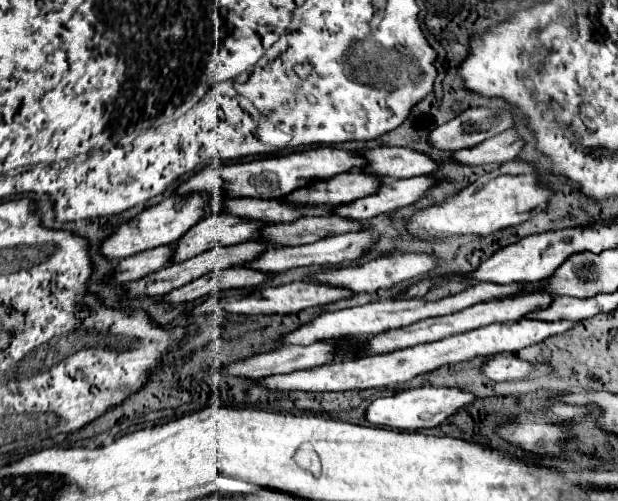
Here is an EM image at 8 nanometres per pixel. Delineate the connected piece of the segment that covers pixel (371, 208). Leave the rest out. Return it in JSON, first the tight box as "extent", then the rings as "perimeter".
{"extent":[333,176,433,220],"perimeter":[[[417,176],[407,180],[381,180],[379,190],[365,198],[353,200],[349,204],[339,204],[333,208],[335,216],[349,218],[349,220],[371,220],[379,214],[393,212],[397,208],[409,206],[417,202],[429,188],[433,186],[431,176]]]}

